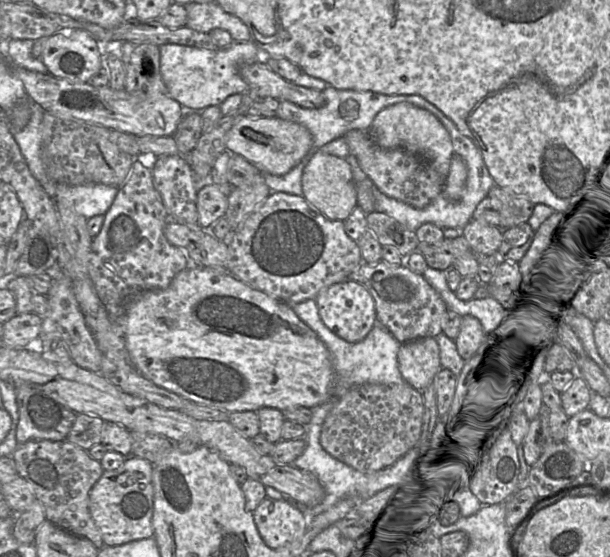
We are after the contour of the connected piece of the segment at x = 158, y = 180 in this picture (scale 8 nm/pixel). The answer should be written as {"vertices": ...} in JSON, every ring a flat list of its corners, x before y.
{"vertices":[[182,154,159,156,151,173,153,186,160,194,168,216,177,223,196,226,199,183,187,158]]}

